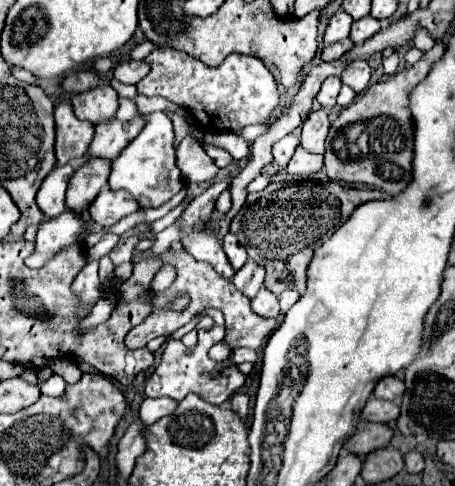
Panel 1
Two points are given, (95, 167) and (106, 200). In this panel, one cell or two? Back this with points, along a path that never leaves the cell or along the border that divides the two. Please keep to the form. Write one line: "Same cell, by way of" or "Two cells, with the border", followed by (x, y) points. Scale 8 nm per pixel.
Two cells, with the border (86, 216), (87, 209), (91, 206), (91, 201), (94, 201), (95, 197), (102, 191), (102, 188), (108, 185)

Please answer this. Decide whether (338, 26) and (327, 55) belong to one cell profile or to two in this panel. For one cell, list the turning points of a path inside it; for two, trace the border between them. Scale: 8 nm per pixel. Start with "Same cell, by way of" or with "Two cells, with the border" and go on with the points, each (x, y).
Two cells, with the border (325, 45), (332, 45), (336, 42), (341, 42), (342, 40), (345, 40), (346, 38), (350, 37)

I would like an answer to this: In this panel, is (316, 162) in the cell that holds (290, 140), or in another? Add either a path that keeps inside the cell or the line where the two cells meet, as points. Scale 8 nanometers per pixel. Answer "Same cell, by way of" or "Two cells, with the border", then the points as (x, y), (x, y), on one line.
Two cells, with the border (284, 170), (287, 168), (287, 165), (290, 163), (290, 160), (292, 159), (292, 156), (294, 156), (296, 148), (299, 145)

